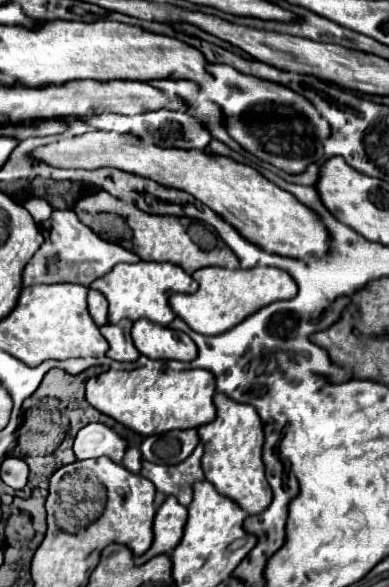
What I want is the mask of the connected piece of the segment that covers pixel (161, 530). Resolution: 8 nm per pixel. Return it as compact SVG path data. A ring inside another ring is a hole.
M168 497L162 503L162 507L156 511L156 517L154 517L154 543L152 543L152 547L144 555L136 557L134 563L142 565L154 555L174 551L178 547L182 533L184 533L186 519L188 519L188 509L184 505L180 505L176 497Z

